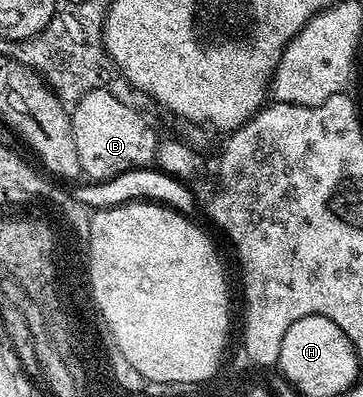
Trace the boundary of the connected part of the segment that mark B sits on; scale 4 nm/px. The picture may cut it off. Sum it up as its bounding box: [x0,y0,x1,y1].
[70,88,157,182]

